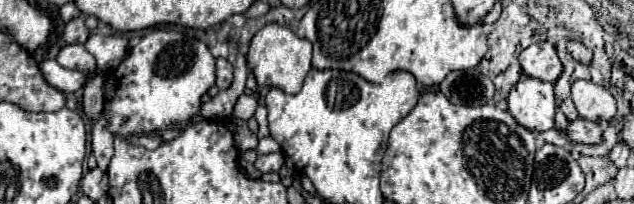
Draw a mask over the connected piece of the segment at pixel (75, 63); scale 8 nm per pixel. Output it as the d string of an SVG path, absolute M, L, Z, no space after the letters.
M66 45L58 59L56 59L64 69L76 69L82 73L94 71L96 69L96 59L84 49L84 45Z

